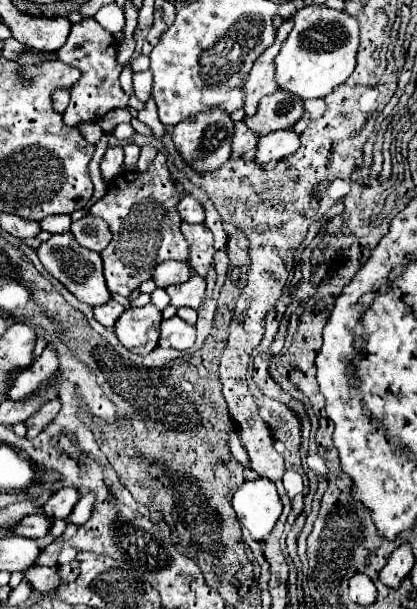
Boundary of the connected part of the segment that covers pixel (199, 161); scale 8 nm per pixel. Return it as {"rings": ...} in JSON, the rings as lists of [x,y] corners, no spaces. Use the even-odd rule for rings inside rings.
{"rings":[[[214,106],[212,110],[198,112],[192,118],[186,118],[178,126],[174,126],[172,140],[176,142],[176,148],[182,154],[184,162],[188,162],[198,172],[210,172],[220,168],[230,158],[234,134],[236,130],[234,130],[234,120],[230,118],[230,112],[222,110],[220,106]]]}

